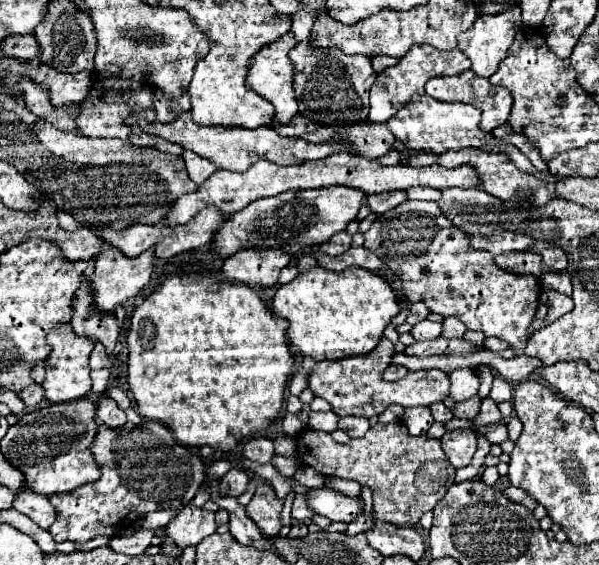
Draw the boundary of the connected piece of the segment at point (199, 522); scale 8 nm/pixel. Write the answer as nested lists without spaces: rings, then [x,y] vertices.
[[[185,507],[179,511],[169,525],[165,525],[165,537],[175,541],[179,547],[195,547],[207,535],[215,533],[215,513],[199,507]]]

